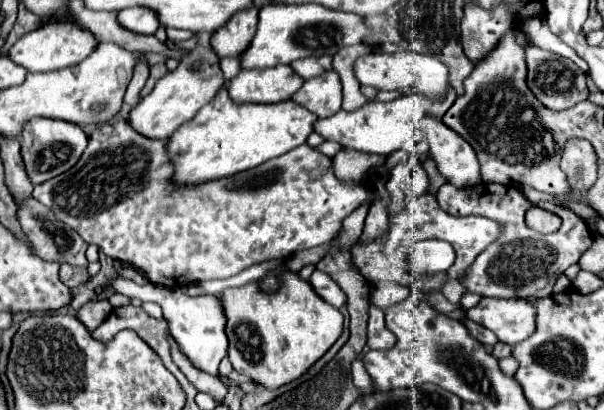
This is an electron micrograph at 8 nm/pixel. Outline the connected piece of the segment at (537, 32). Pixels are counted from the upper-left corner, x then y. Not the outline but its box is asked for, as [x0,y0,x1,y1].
[528,19,588,75]

